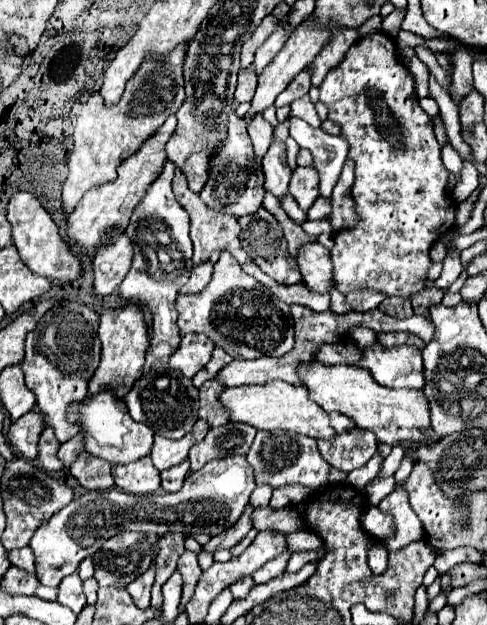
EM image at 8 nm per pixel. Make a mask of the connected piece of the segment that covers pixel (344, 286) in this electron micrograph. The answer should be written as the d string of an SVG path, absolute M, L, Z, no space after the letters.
M375 32L371 38L355 42L341 64L327 72L319 90L319 100L329 108L329 120L341 126L341 136L349 142L347 158L355 162L357 176L353 198L361 218L359 226L335 234L335 246L331 250L335 288L345 296L353 290L367 288L387 296L409 298L425 288L431 266L431 244L455 226L455 204L451 194L447 194L449 172L441 162L441 146L435 140L433 122L417 102L411 74L405 74L405 66L397 58L395 40L385 32Z

